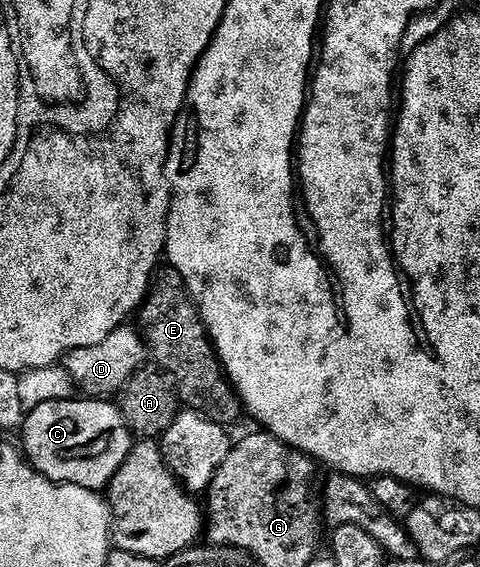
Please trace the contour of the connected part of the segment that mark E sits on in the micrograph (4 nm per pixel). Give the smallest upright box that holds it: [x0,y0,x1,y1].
[137,264,244,427]

